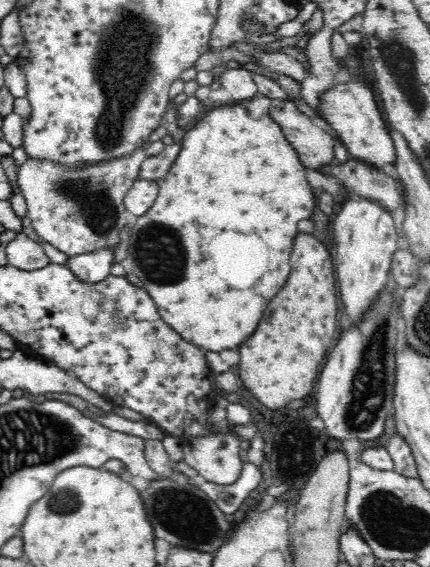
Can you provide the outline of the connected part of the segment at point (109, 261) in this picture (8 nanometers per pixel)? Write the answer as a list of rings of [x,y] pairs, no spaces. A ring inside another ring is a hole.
[[[102,249],[88,255],[68,256],[63,267],[69,269],[80,283],[96,285],[108,279],[114,261],[113,253],[109,249]]]

